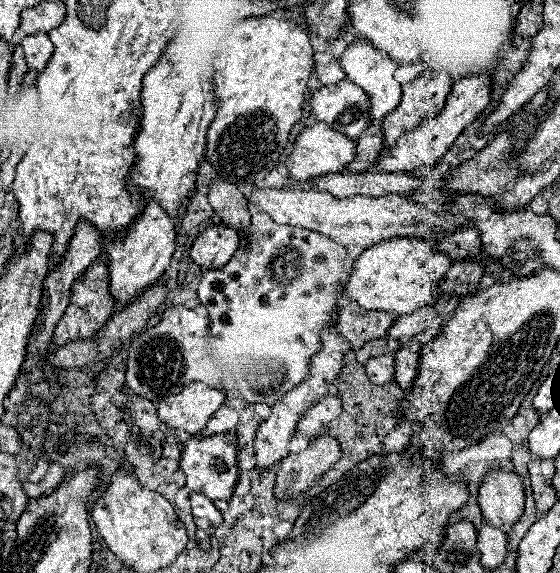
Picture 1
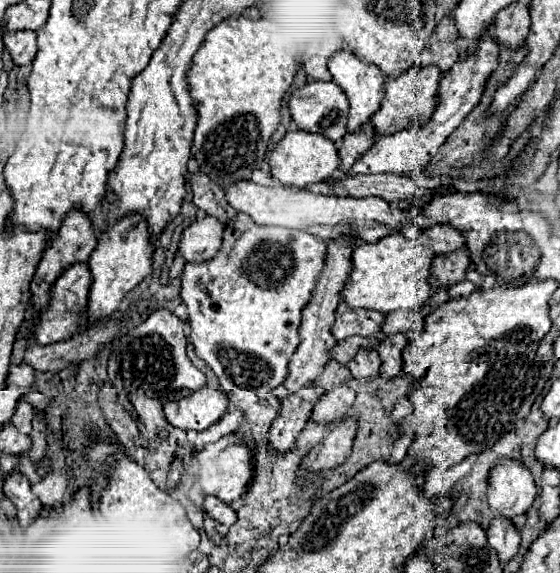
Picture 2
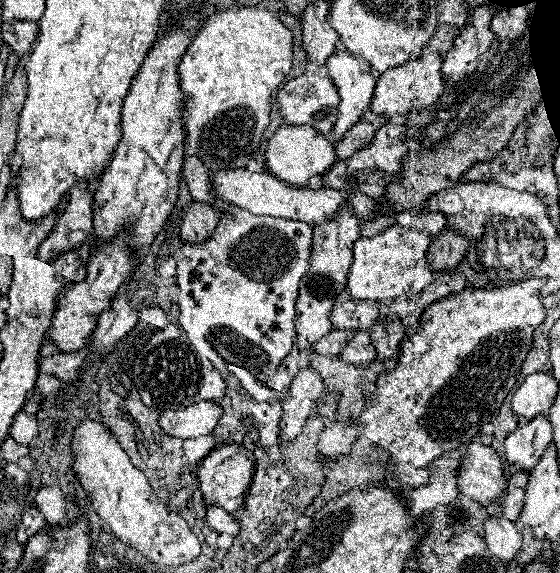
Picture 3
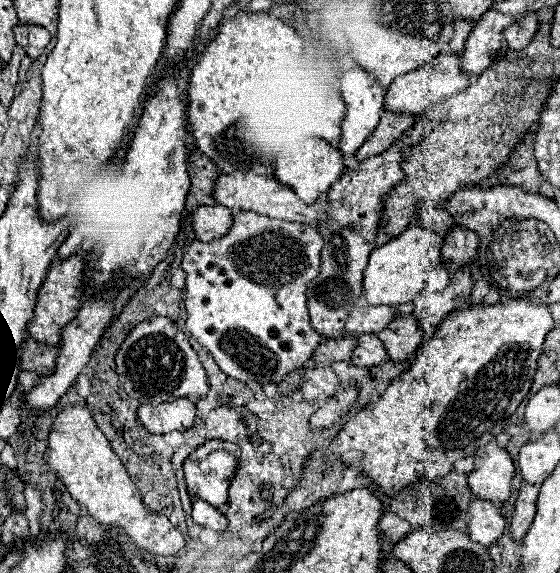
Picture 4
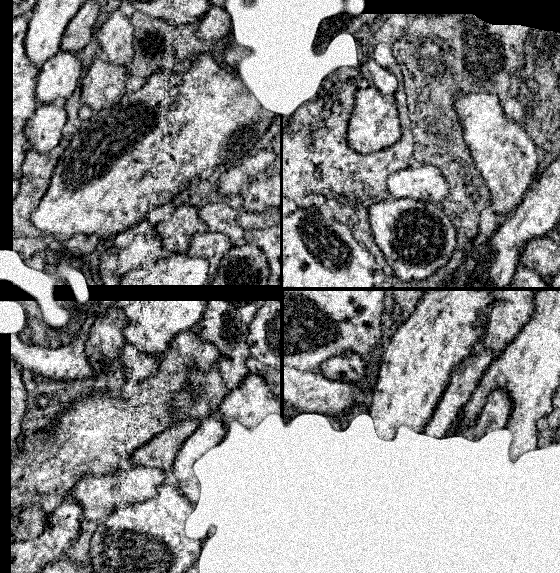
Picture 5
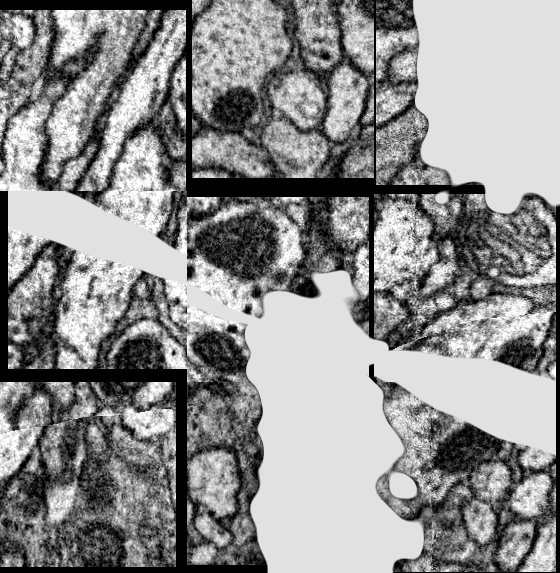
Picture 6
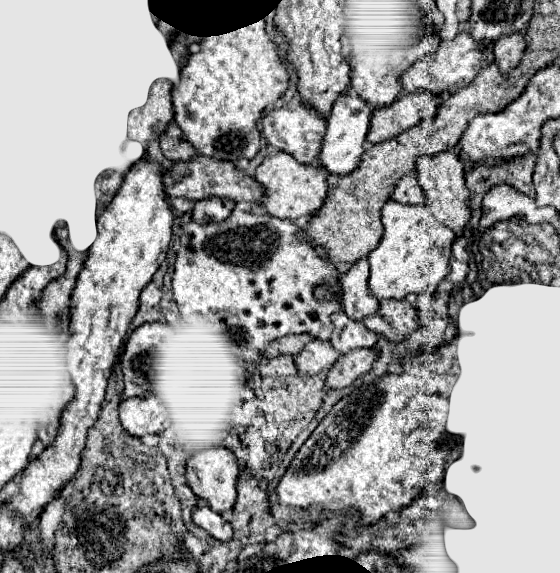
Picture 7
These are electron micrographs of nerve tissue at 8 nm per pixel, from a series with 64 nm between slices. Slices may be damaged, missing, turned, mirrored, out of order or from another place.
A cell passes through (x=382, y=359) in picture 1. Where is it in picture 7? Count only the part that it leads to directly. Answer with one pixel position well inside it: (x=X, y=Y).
(x=348, y=335)

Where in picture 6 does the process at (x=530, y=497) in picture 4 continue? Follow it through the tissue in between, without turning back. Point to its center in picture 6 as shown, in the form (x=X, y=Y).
(x=519, y=537)

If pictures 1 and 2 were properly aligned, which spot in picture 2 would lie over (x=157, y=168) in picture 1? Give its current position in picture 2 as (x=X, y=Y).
(x=144, y=169)

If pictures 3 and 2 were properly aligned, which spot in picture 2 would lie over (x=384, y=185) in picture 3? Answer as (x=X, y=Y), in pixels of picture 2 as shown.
(x=386, y=193)

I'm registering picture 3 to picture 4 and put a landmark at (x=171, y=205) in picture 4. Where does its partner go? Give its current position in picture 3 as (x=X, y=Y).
(x=156, y=198)

